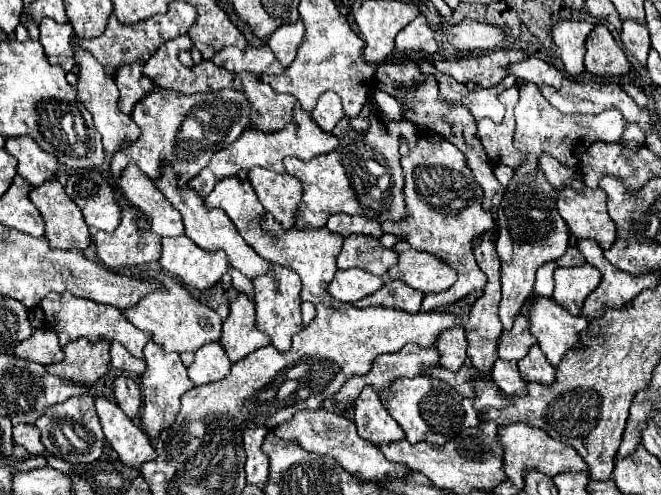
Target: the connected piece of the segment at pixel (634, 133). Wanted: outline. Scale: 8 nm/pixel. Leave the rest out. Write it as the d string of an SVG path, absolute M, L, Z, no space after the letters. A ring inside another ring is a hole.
M626 124L626 132L620 136L618 142L635 151L644 146L644 132L636 124Z

